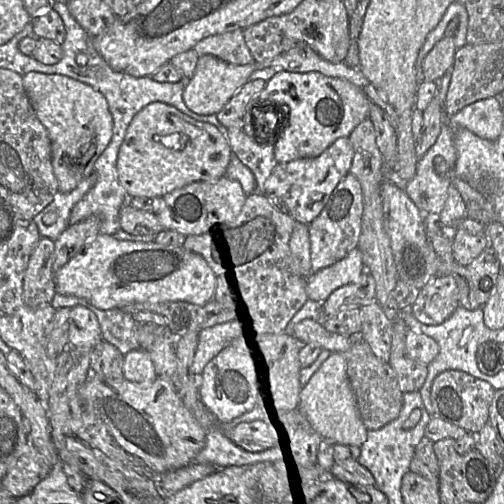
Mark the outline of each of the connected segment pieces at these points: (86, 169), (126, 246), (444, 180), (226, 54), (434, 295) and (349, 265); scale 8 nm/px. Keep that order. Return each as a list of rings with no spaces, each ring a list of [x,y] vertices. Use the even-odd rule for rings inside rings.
[[[30,72],[23,76],[24,89],[39,121],[46,128],[51,140],[53,172],[58,191],[69,193],[93,173],[96,161],[108,147],[113,136],[113,117],[106,98],[91,86],[60,74]]]
[[[98,234],[54,273],[57,294],[85,299],[101,310],[137,302],[186,302],[203,306],[213,300],[216,278],[205,259],[183,246],[118,239]]]
[[[427,153],[418,160],[414,177],[406,184],[409,198],[425,216],[436,216],[443,211],[452,183],[449,177],[439,177],[435,172],[434,158]]]
[[[243,30],[207,37],[198,42],[194,50],[199,57],[212,55],[234,65],[246,65],[254,62],[245,43]]]
[[[437,276],[420,290],[410,311],[425,325],[439,325],[458,307],[461,306],[455,277]]]
[[[359,247],[351,250],[343,259],[307,278],[308,299],[323,303],[334,291],[350,283],[356,283],[366,271]]]

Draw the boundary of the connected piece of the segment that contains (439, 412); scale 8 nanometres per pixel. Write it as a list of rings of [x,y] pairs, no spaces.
[[[459,370],[444,371],[434,379],[431,387],[433,416],[457,425],[477,436],[488,422],[489,407],[495,391],[488,382],[466,372]]]

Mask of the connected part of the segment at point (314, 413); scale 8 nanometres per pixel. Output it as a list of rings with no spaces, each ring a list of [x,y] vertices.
[[[331,353],[318,371],[302,387],[298,410],[322,437],[322,440],[358,447],[361,447],[366,441],[368,429],[359,414],[356,397],[347,376],[344,353]]]

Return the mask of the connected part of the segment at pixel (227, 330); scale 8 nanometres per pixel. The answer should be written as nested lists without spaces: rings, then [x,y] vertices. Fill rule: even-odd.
[[[238,322],[218,324],[198,333],[198,342],[191,365],[191,373],[200,378],[205,366],[216,357],[221,350],[229,347],[241,337]]]

